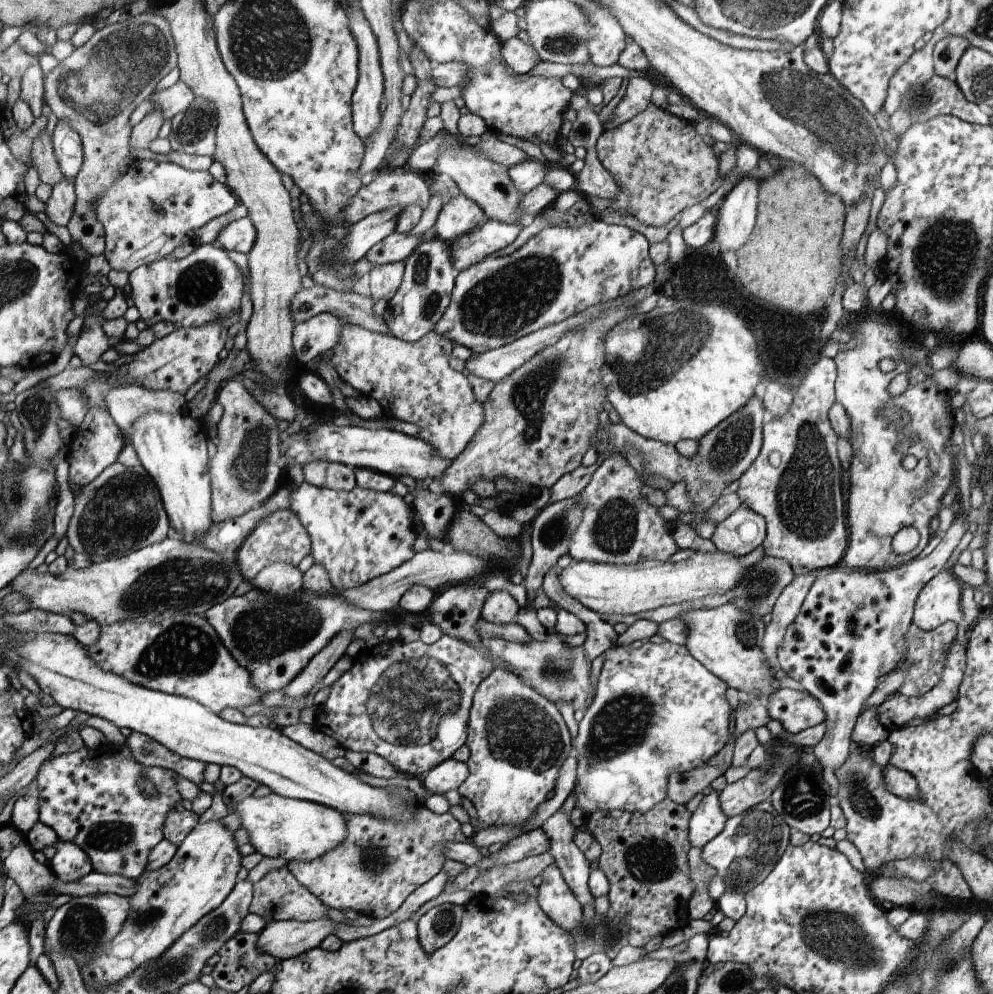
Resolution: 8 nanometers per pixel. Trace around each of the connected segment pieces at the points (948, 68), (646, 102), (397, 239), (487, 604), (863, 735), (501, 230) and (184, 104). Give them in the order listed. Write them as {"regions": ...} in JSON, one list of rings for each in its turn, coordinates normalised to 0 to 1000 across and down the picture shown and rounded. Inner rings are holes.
{"regions":[[[[954,36],[941,46],[940,60],[943,75],[960,77],[967,57],[977,45],[967,36]]],[[[651,77],[633,78],[630,93],[620,111],[616,113],[616,121],[608,126],[609,131],[624,127],[649,113],[657,105],[657,94],[660,90],[659,85]]],[[[398,233],[393,235],[391,239],[383,241],[381,245],[377,245],[368,256],[371,266],[375,270],[391,266],[393,264],[406,263],[417,249],[425,245],[427,235],[415,236],[411,234]]],[[[504,593],[491,597],[484,613],[484,621],[497,628],[520,627],[523,610],[512,594]]],[[[884,711],[872,712],[868,718],[865,718],[860,734],[856,738],[856,744],[859,748],[864,748],[866,753],[870,751],[885,749],[888,745],[893,744],[896,735],[890,732],[884,724]]],[[[491,220],[491,223],[477,229],[471,235],[467,235],[464,241],[457,241],[452,245],[457,272],[459,272],[459,266],[461,266],[461,249],[463,246],[473,247],[478,257],[487,261],[510,249],[510,247],[514,247],[522,239],[526,229],[527,226],[525,225],[510,225],[503,221]]],[[[180,80],[170,89],[158,92],[152,100],[145,101],[144,105],[141,105],[141,108],[137,109],[137,112],[133,115],[132,126],[137,127],[139,124],[143,124],[153,111],[157,111],[157,108],[163,110],[165,123],[174,121],[181,113],[189,111],[195,102],[195,98],[196,95],[192,92],[192,89],[189,89],[188,85]]]]}

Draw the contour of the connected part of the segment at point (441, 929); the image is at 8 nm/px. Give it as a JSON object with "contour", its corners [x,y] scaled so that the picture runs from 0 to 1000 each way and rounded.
{"contour":[[[447,908],[429,918],[421,927],[421,943],[427,958],[434,959],[459,942],[469,915],[465,910]]]}

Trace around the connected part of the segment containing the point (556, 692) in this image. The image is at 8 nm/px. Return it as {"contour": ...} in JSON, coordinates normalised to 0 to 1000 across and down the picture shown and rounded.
{"contour":[[[561,636],[551,637],[549,645],[537,643],[529,649],[508,644],[504,640],[490,640],[487,644],[499,660],[510,664],[516,670],[516,674],[526,681],[528,688],[535,689],[544,700],[558,708],[564,704],[576,707],[579,714],[591,710],[594,705],[596,708],[599,698],[594,683],[595,667],[589,659],[587,650],[576,652],[566,645],[564,637]]]}

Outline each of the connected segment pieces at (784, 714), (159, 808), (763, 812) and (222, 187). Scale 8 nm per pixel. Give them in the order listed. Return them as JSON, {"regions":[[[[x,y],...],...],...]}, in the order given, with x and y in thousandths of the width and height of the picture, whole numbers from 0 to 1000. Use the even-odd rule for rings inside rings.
{"regions":[[[[789,691],[770,707],[777,725],[783,724],[796,737],[804,738],[832,724],[825,704],[809,693]]],[[[109,746],[97,754],[87,751],[70,759],[51,761],[42,768],[36,781],[36,789],[40,793],[38,799],[38,819],[40,829],[48,831],[57,840],[61,847],[72,847],[84,854],[99,878],[123,879],[127,883],[139,884],[149,870],[149,861],[153,853],[165,844],[164,831],[177,811],[183,809],[185,803],[177,793],[178,778],[169,773],[159,771],[147,773],[136,764],[117,765],[117,756],[114,748]],[[143,785],[151,785],[159,799],[147,801],[141,793]]],[[[776,804],[762,809],[749,817],[733,823],[731,831],[720,844],[707,851],[707,865],[728,882],[729,897],[745,897],[750,900],[773,883],[795,850],[797,835],[779,815]]],[[[137,160],[97,205],[97,217],[108,234],[108,248],[104,256],[113,272],[132,275],[139,269],[171,259],[173,252],[179,247],[197,244],[199,233],[206,225],[232,213],[240,204],[237,194],[228,185],[219,182],[210,171],[194,172],[173,163]]]]}

